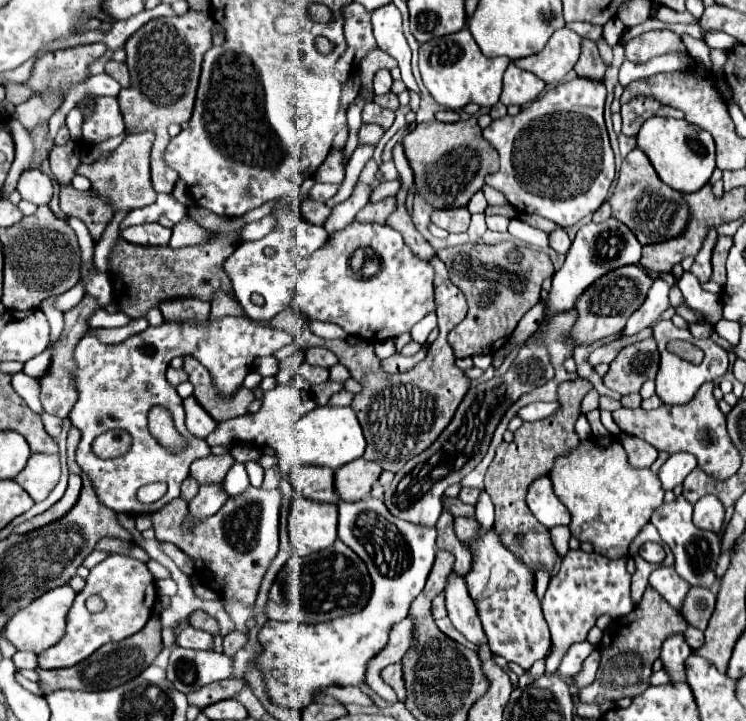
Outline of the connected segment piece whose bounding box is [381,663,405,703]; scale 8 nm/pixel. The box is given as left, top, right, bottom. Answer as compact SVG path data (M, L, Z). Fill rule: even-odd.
M401 663L389 665L381 671L381 679L397 693L399 701L405 703L405 685L403 685L403 673L401 673Z

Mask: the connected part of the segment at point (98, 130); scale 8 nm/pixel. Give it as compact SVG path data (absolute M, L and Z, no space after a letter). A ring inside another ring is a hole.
M99 97L89 121L83 123L83 143L93 145L125 131L125 124L117 99Z

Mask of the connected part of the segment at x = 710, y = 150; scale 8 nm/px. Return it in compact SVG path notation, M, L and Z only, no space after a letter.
M653 117L647 119L637 135L637 147L649 157L657 175L663 183L673 187L679 193L699 191L709 183L715 171L715 141L707 131L697 129L685 119L673 117Z

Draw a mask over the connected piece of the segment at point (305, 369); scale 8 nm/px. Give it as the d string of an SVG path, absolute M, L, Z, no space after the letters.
M301 363L301 367L297 369L297 375L301 375L305 381L309 381L311 385L317 385L317 383L325 383L329 379L329 371L325 367L313 367L309 363Z

